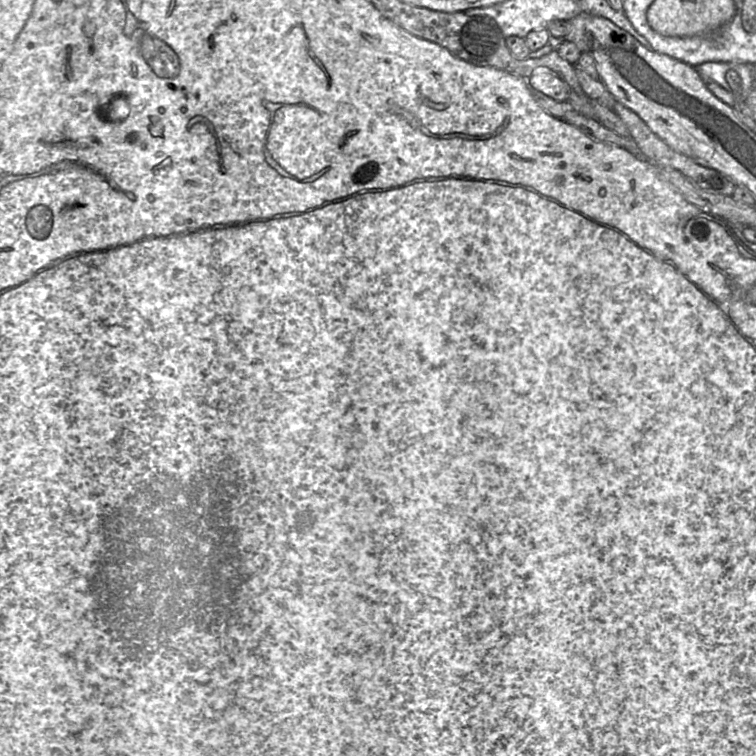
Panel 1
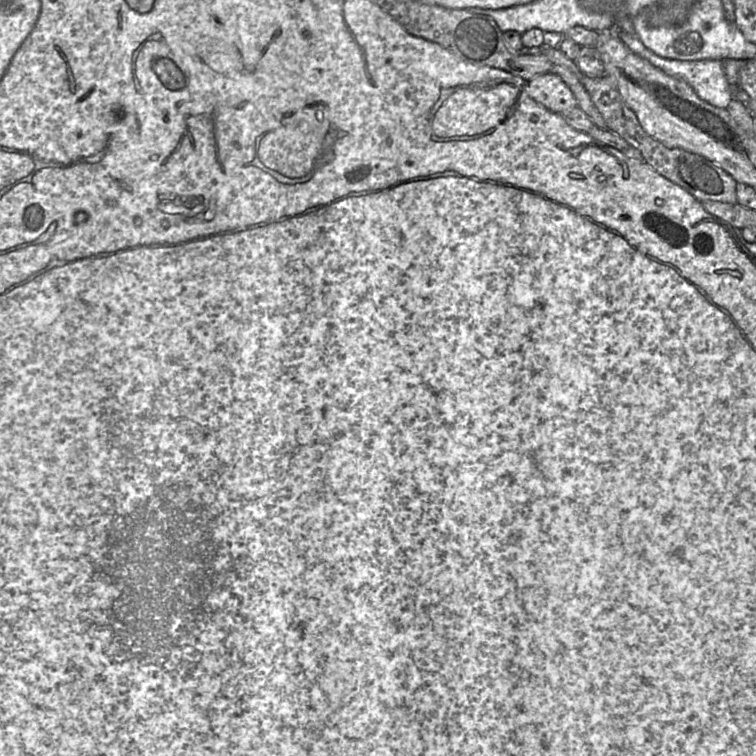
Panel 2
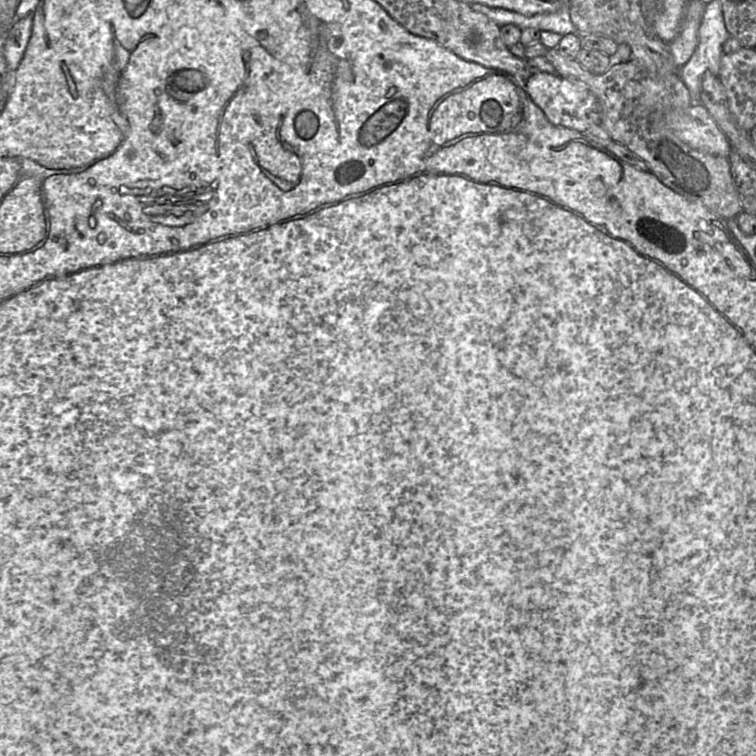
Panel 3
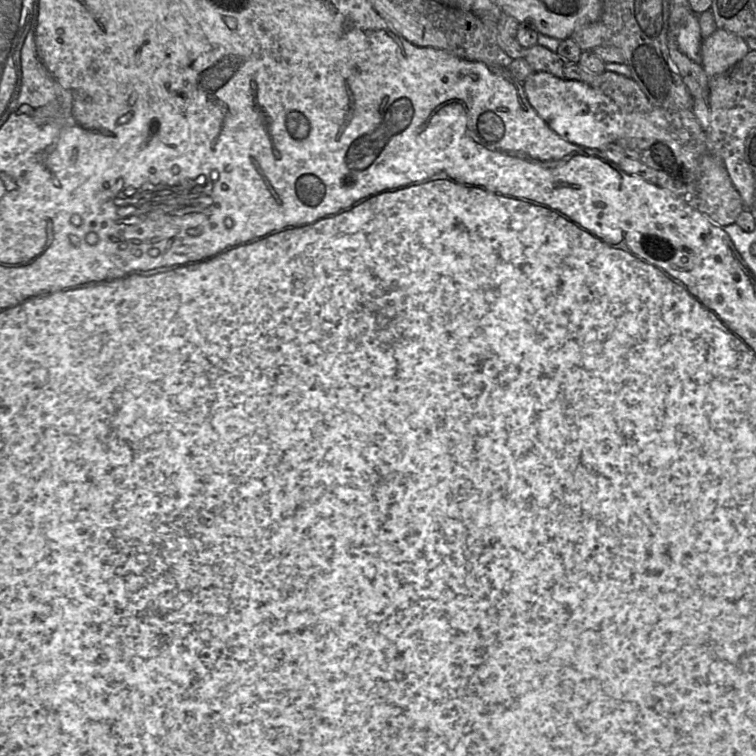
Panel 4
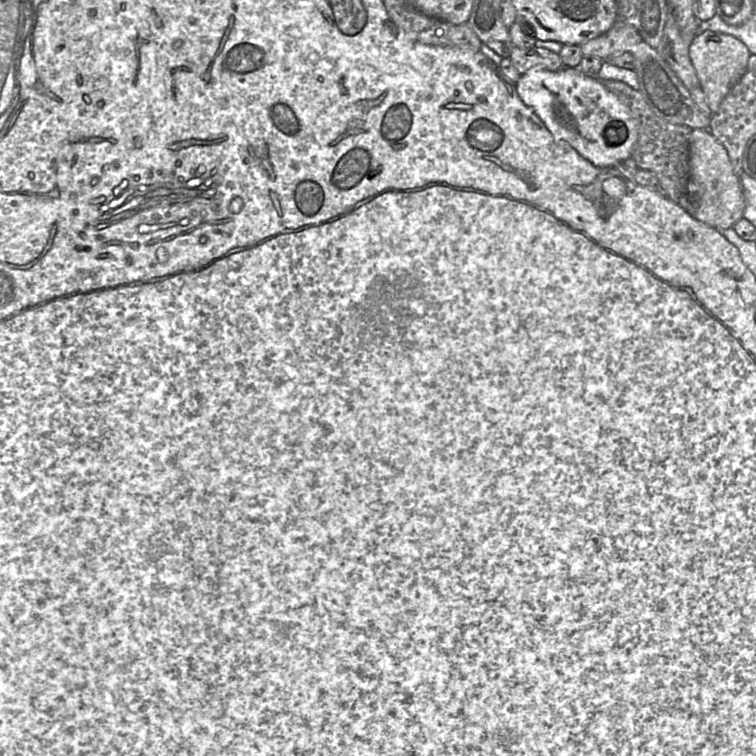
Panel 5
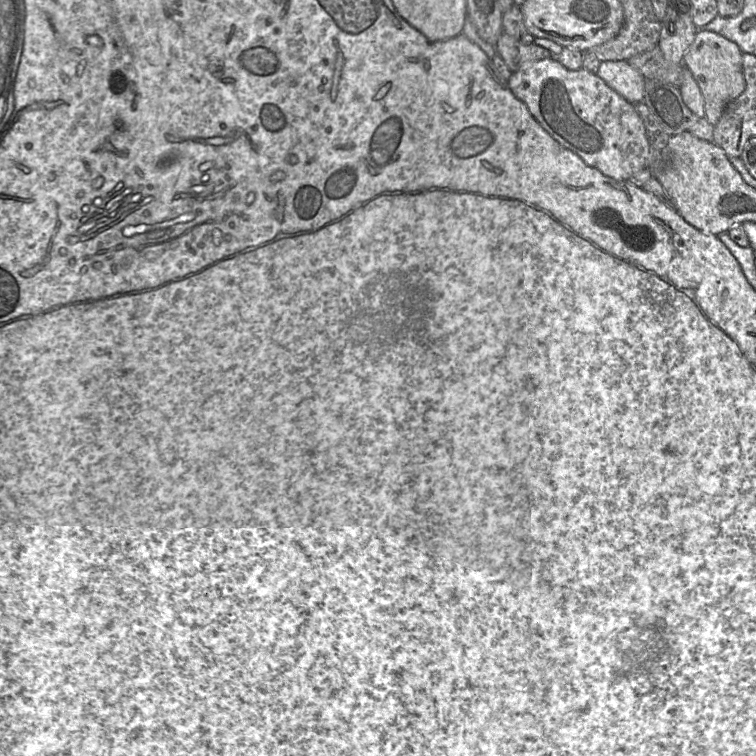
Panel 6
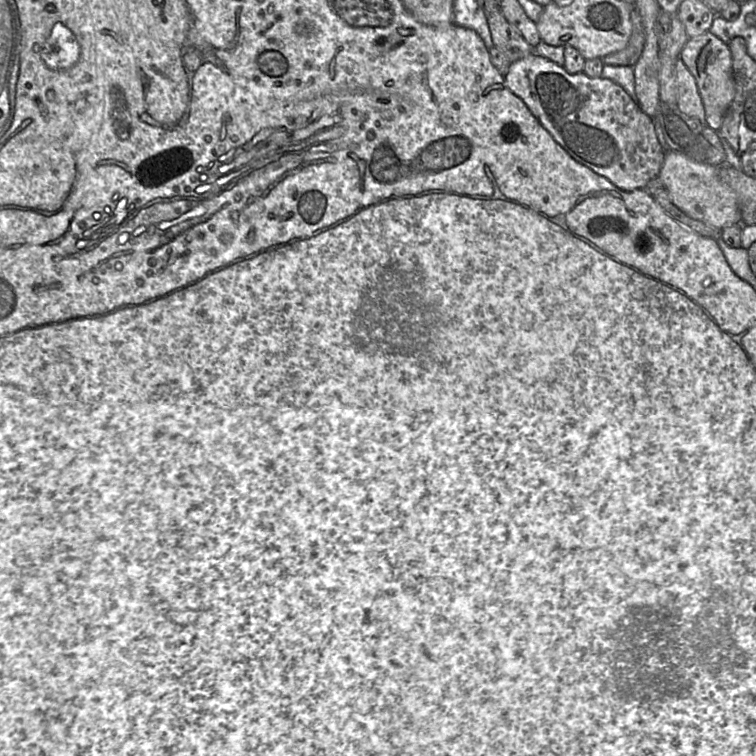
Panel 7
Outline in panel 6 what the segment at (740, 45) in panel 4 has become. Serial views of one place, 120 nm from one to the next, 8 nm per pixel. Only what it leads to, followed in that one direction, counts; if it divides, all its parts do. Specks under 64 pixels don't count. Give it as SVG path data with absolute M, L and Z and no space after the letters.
M705 29L697 31L693 43L685 53L683 64L690 69L701 89L705 102L705 118L713 126L717 124L728 104L744 91L742 54L734 42Z

